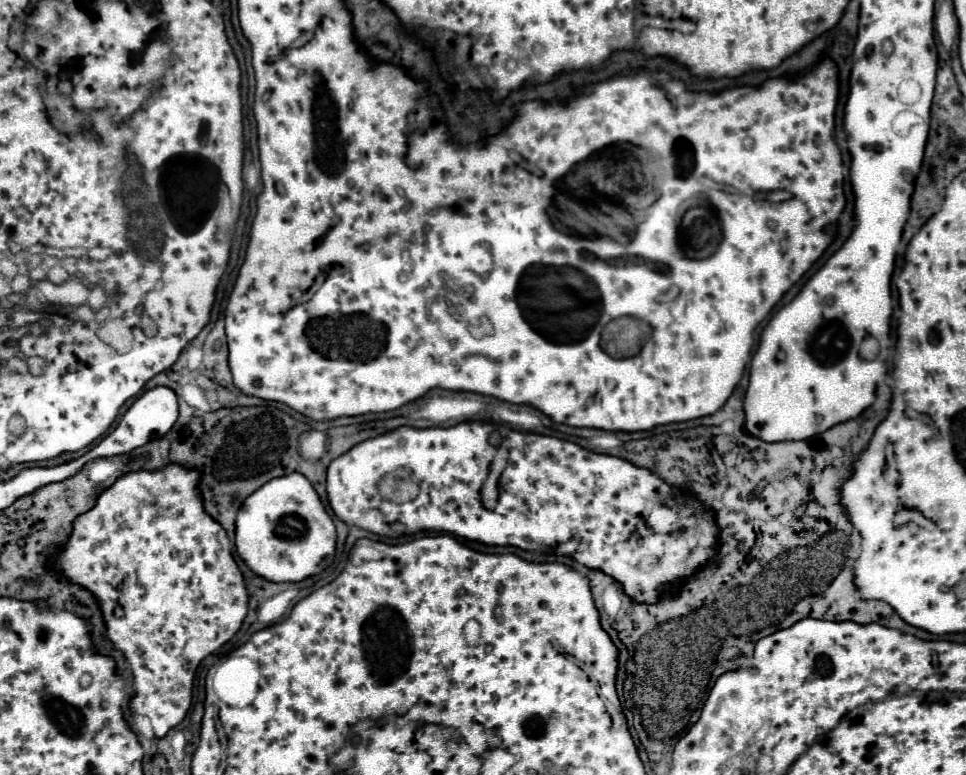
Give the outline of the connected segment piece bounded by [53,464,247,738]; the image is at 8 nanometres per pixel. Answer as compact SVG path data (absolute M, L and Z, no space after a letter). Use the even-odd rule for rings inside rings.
M169 464L167 468L163 468L163 472L129 472L127 476L121 476L111 488L107 488L107 492L103 492L103 496L99 496L99 500L91 512L85 512L83 516L79 516L73 522L71 538L61 548L57 558L53 558L55 566L59 566L71 582L85 586L87 590L91 590L97 596L101 610L103 610L103 616L105 616L105 622L107 622L107 636L115 644L115 648L125 652L125 658L133 670L135 696L133 696L129 708L133 714L149 716L157 738L165 736L171 728L175 728L185 718L185 714L191 706L193 674L195 674L195 668L199 666L199 662L205 656L213 654L217 648L221 648L227 640L231 640L233 634L241 628L243 618L247 616L247 590L243 584L243 576L231 556L231 542L229 542L225 530L221 528L221 524L215 524L215 520L211 520L211 516L207 516L207 512L203 512L203 504L199 504L199 492L195 492L195 480L199 480L199 476L195 476L195 472L187 472L187 468L179 468L179 464ZM117 610L123 610L123 616L117 616L115 614Z

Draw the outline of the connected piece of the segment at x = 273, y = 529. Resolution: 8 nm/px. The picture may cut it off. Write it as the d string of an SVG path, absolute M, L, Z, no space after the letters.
M287 474L255 490L237 512L235 548L241 560L257 576L269 582L301 582L325 570L335 556L335 524L325 512L311 482L299 474Z

